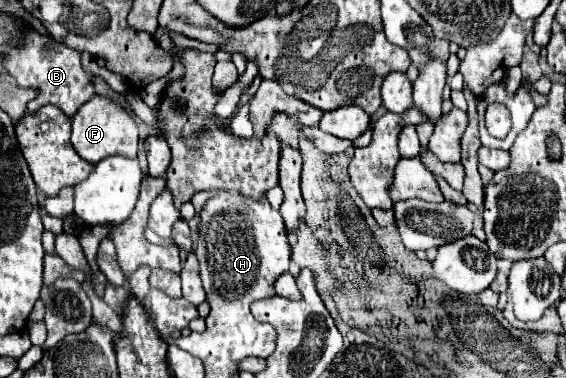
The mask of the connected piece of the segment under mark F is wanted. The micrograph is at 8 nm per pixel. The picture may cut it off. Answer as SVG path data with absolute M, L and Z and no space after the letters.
M92 96L72 118L72 146L90 164L98 164L108 156L136 158L138 128L132 116L106 96Z

